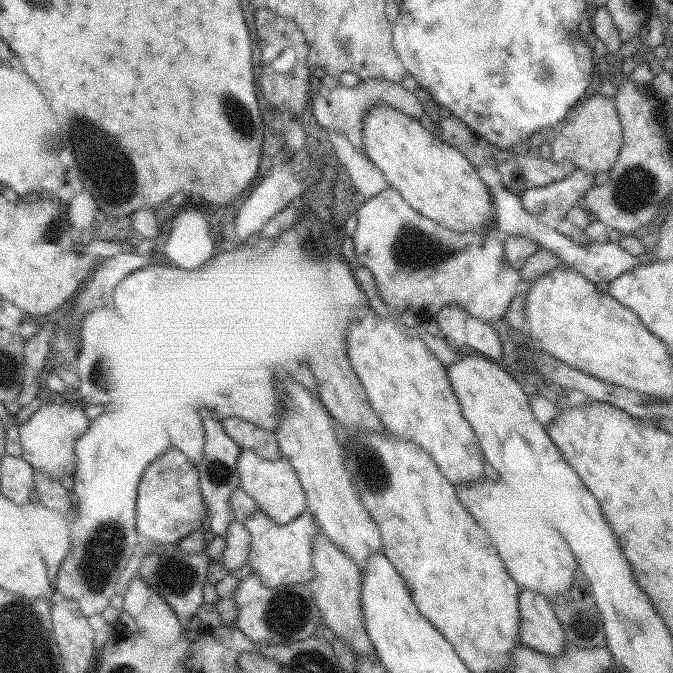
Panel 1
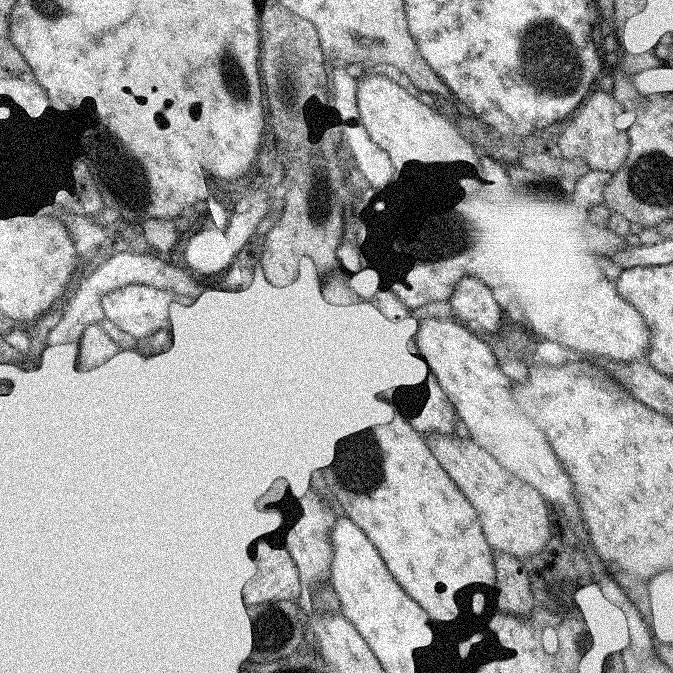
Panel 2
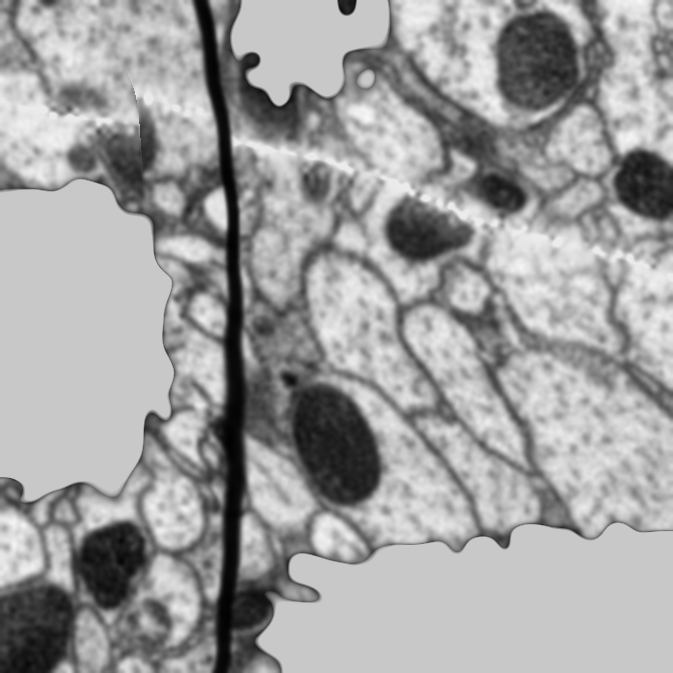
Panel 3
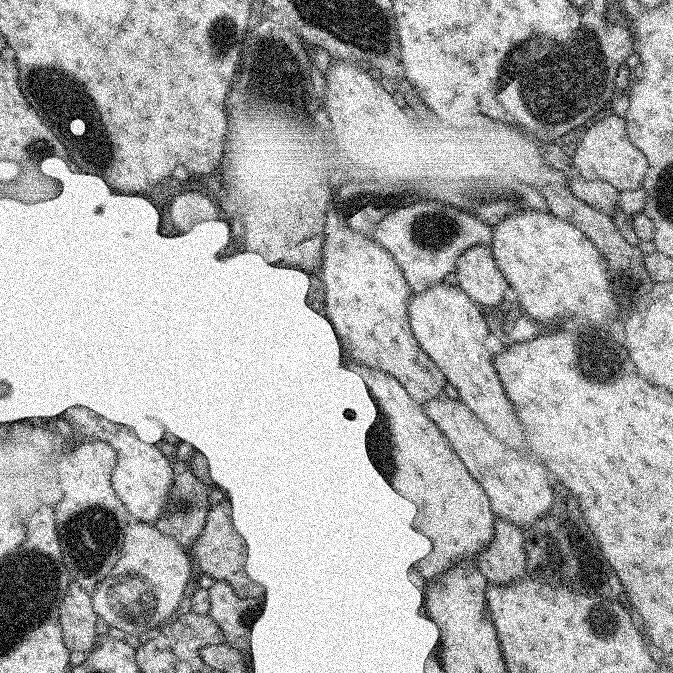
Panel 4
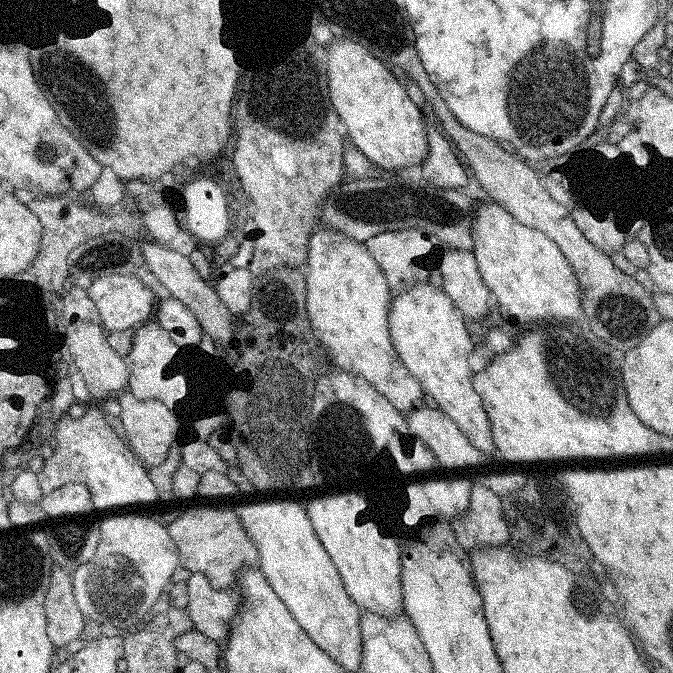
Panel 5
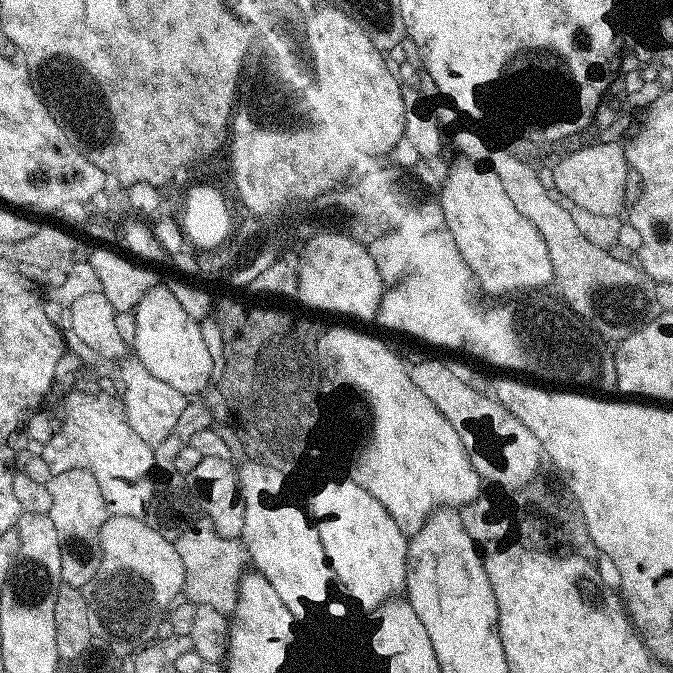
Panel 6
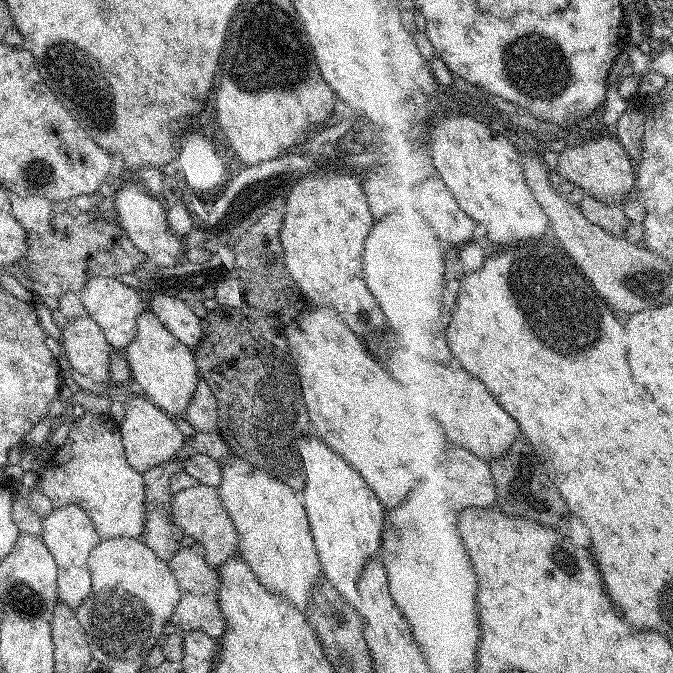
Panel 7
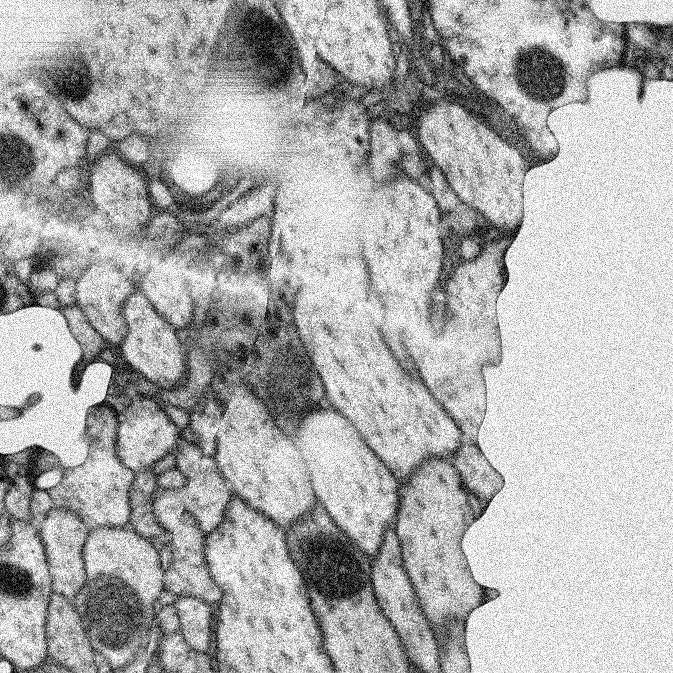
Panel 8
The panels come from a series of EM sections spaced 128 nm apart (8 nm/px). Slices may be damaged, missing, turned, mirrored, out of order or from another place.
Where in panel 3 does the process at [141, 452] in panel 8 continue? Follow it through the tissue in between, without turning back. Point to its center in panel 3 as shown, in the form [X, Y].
[189, 432]

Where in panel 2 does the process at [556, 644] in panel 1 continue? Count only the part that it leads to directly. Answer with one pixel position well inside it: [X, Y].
[514, 595]

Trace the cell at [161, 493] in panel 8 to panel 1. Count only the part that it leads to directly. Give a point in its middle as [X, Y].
[275, 485]

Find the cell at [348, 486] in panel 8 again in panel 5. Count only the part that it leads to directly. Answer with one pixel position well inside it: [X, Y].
[370, 560]

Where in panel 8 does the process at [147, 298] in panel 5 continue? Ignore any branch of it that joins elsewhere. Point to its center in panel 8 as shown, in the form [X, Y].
[102, 294]

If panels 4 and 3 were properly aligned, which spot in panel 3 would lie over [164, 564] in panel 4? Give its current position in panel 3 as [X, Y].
[182, 589]

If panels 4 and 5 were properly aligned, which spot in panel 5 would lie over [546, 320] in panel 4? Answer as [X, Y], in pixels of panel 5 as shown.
[537, 349]

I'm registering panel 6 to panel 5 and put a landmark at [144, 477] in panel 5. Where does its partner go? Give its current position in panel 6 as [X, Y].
[152, 455]

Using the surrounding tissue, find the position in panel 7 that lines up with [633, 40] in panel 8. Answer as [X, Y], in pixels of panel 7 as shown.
[631, 33]

